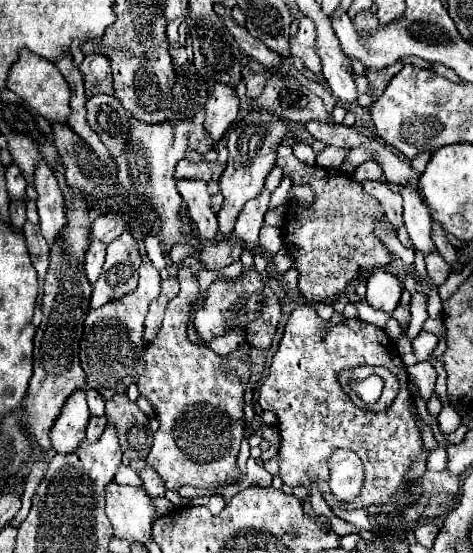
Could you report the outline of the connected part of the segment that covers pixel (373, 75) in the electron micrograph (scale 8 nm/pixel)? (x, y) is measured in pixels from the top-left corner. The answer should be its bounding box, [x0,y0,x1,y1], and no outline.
[364,62,404,98]

